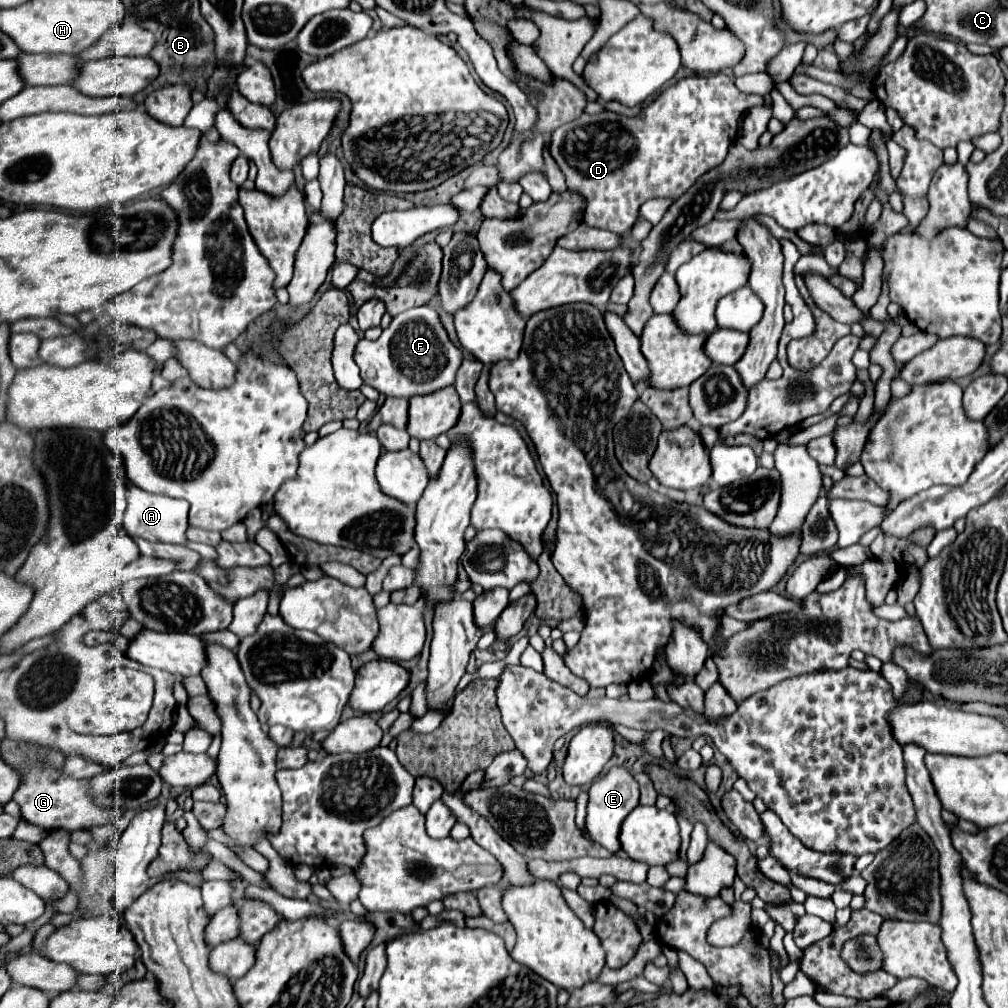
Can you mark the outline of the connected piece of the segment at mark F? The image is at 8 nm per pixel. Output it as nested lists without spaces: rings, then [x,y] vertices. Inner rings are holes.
[[[414,307],[414,309],[408,309],[400,315],[396,315],[392,319],[390,327],[384,329],[382,335],[376,341],[360,339],[358,345],[356,345],[354,361],[360,367],[360,375],[362,375],[366,385],[372,385],[374,389],[378,389],[384,395],[406,397],[408,399],[408,397],[414,397],[414,395],[428,395],[428,393],[434,393],[434,391],[440,391],[440,389],[452,385],[456,369],[462,363],[462,351],[450,343],[444,327],[438,321],[438,313],[434,309]]]

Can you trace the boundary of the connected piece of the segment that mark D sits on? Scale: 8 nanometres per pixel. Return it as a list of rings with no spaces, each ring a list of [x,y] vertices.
[[[724,73],[686,77],[662,91],[636,117],[622,117],[612,111],[602,111],[598,115],[582,113],[578,119],[552,131],[548,149],[566,177],[568,191],[578,193],[586,201],[582,223],[594,229],[622,235],[634,225],[642,203],[656,197],[678,199],[686,191],[686,187],[692,187],[702,173],[722,163],[728,147],[738,137],[738,119],[744,115],[744,111],[760,103],[764,103],[762,95],[742,93],[736,87],[734,77],[728,77]]]

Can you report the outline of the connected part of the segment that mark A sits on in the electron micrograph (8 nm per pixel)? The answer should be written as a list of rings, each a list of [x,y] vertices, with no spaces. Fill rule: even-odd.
[[[132,483],[128,485],[126,493],[126,515],[124,515],[124,527],[128,535],[140,537],[152,543],[174,543],[174,545],[186,545],[186,529],[188,529],[188,509],[190,505],[182,499],[170,499],[162,495],[150,495]]]

